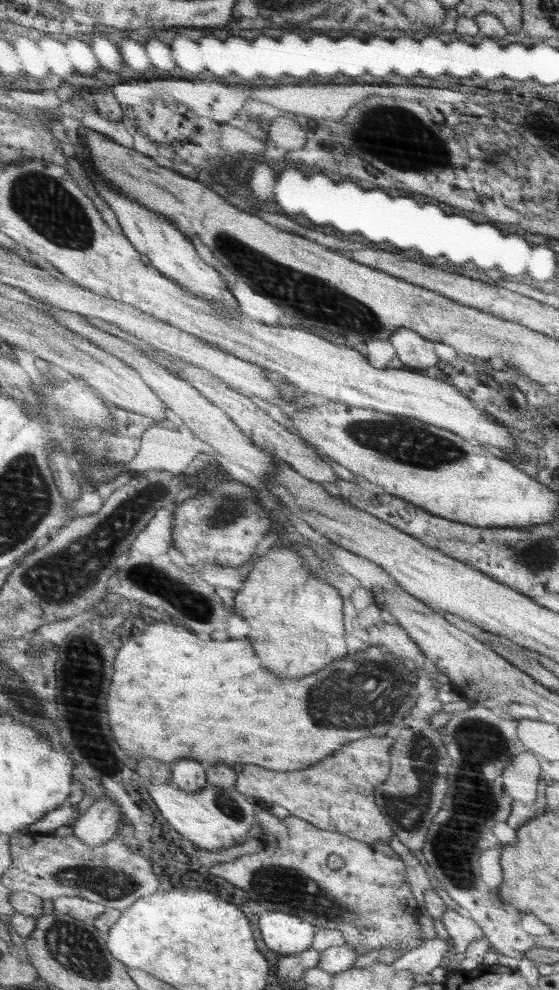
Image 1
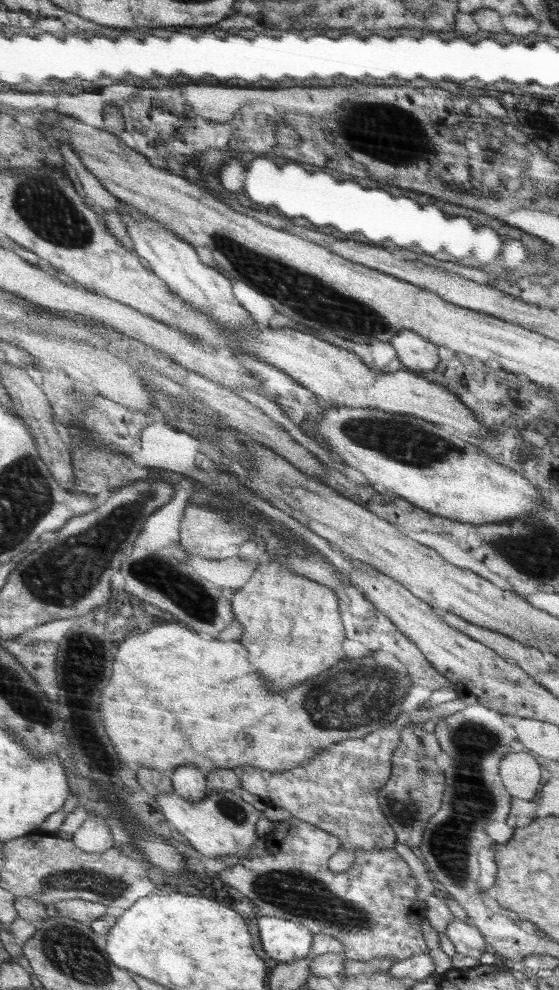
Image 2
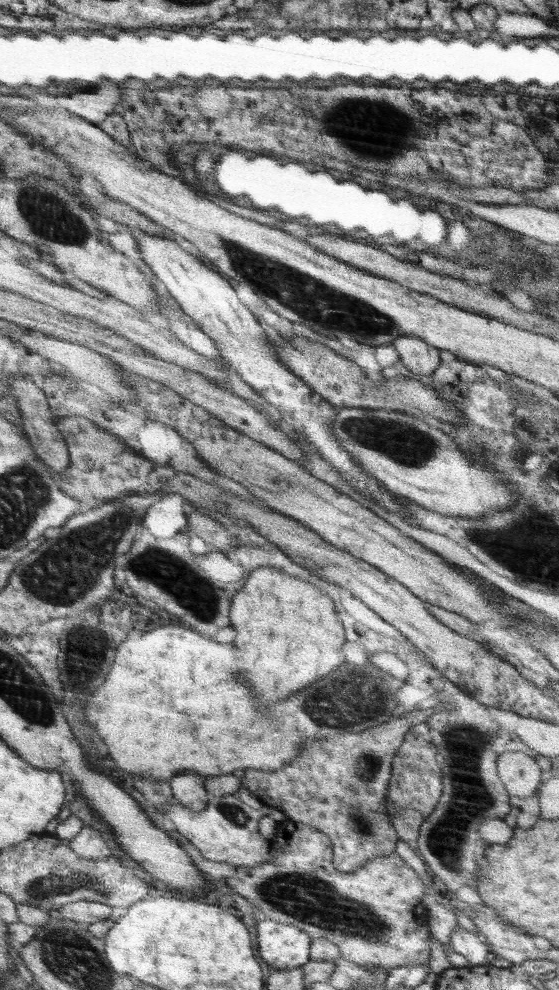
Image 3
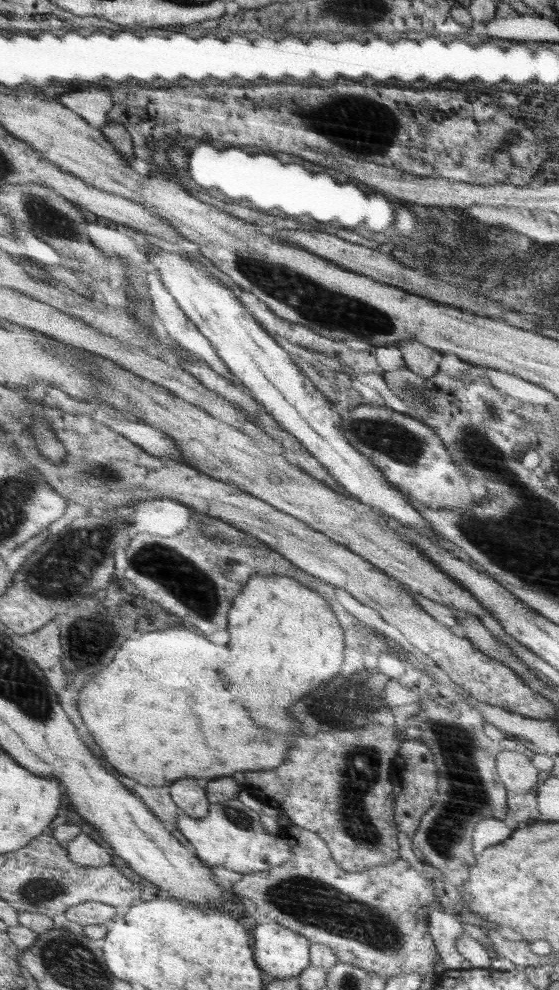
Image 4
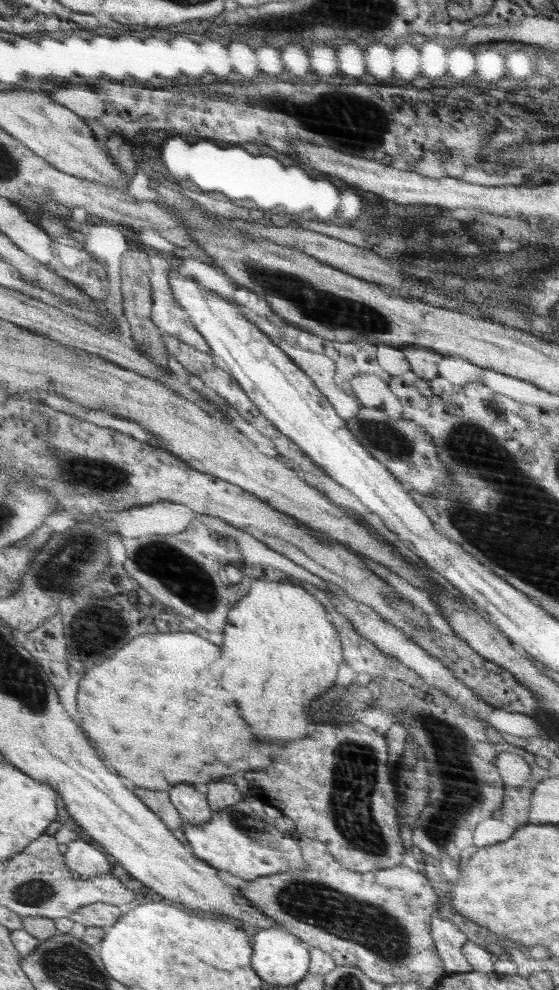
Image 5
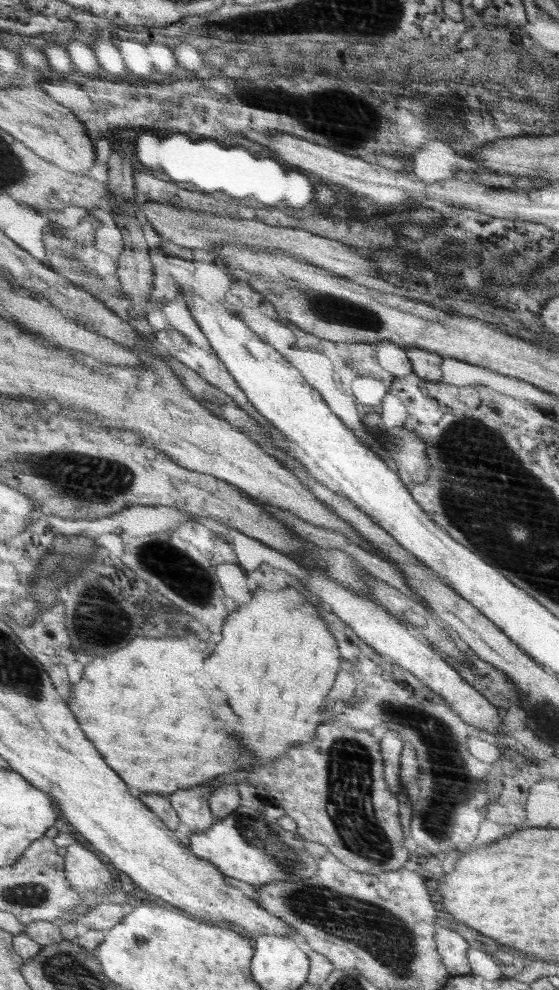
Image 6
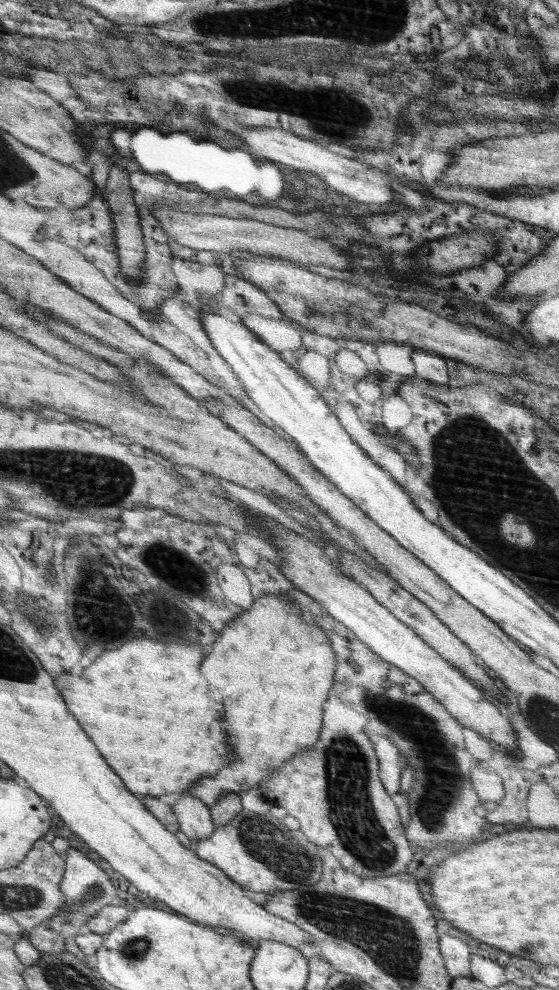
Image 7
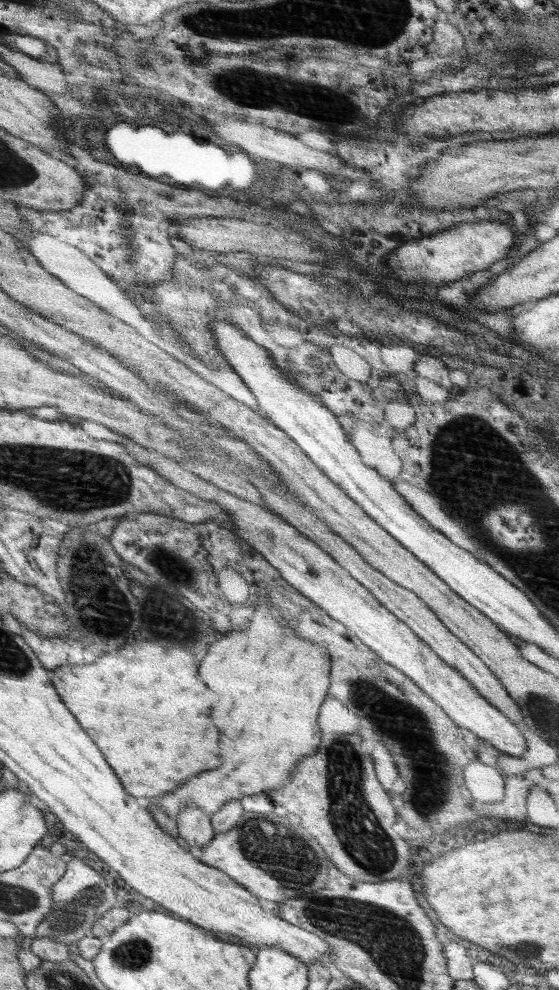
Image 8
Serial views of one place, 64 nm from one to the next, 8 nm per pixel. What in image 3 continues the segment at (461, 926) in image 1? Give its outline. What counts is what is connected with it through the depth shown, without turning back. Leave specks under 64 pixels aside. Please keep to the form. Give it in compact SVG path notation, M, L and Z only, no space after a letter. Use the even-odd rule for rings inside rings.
M458 925L450 934L449 944L452 950L466 957L471 966L475 967L488 964L491 958L490 948L482 939L480 935L468 932Z

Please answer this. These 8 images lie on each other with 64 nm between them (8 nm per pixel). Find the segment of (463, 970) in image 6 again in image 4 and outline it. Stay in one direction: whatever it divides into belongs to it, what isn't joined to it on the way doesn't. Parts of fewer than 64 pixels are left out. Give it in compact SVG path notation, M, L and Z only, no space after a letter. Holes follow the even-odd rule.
M443 905L436 907L430 914L430 936L434 938L434 944L442 958L442 962L448 969L466 970L472 966L468 959L458 953L455 948L456 940L466 934L457 917L455 909L445 909Z

